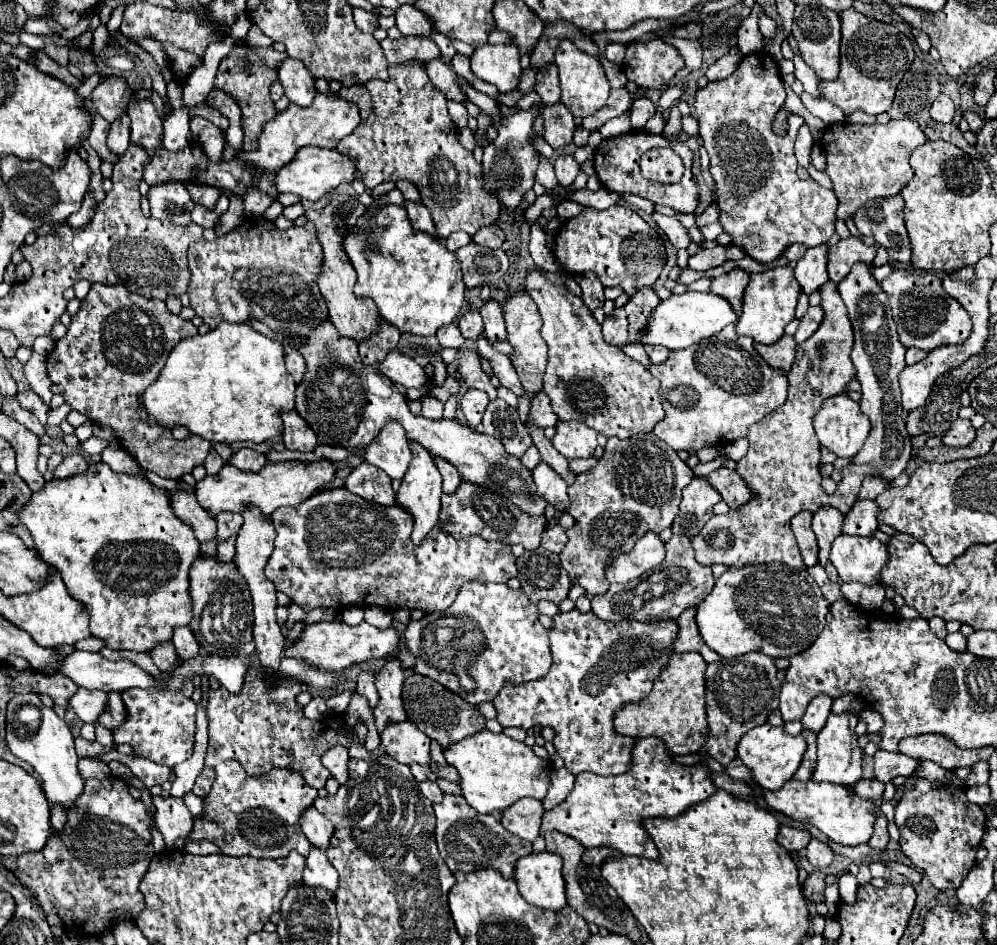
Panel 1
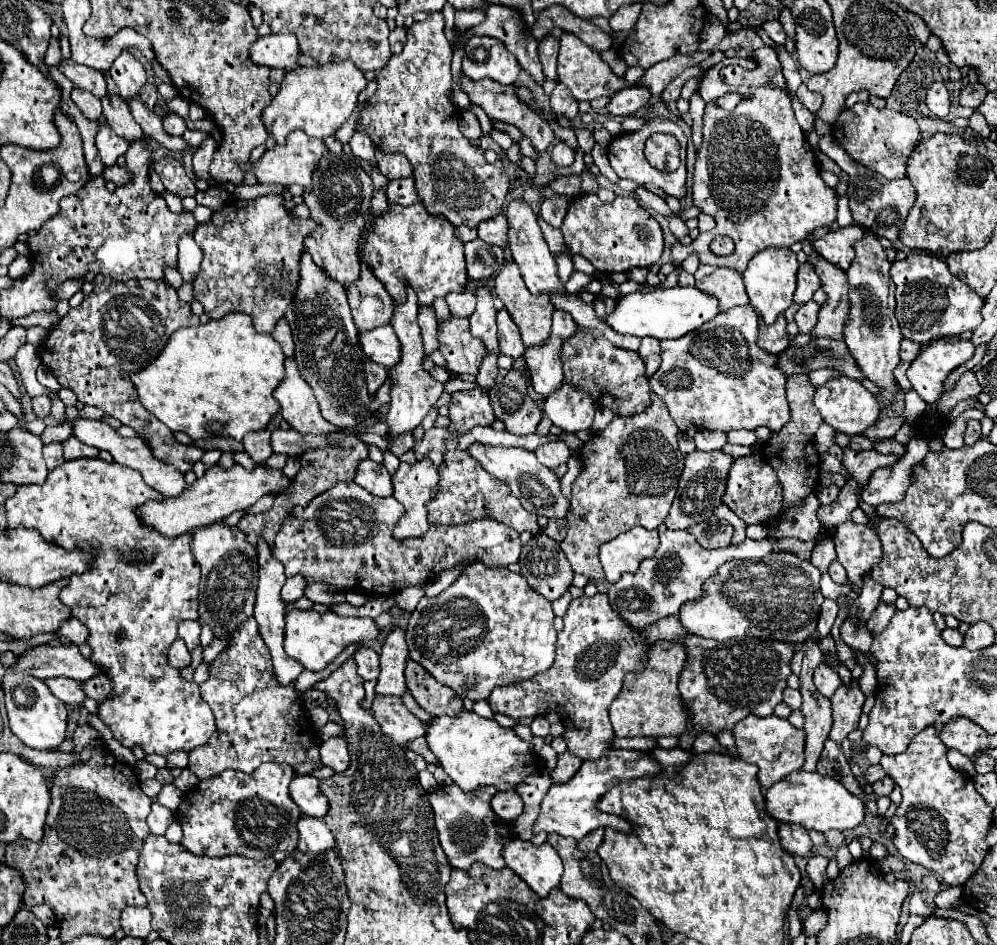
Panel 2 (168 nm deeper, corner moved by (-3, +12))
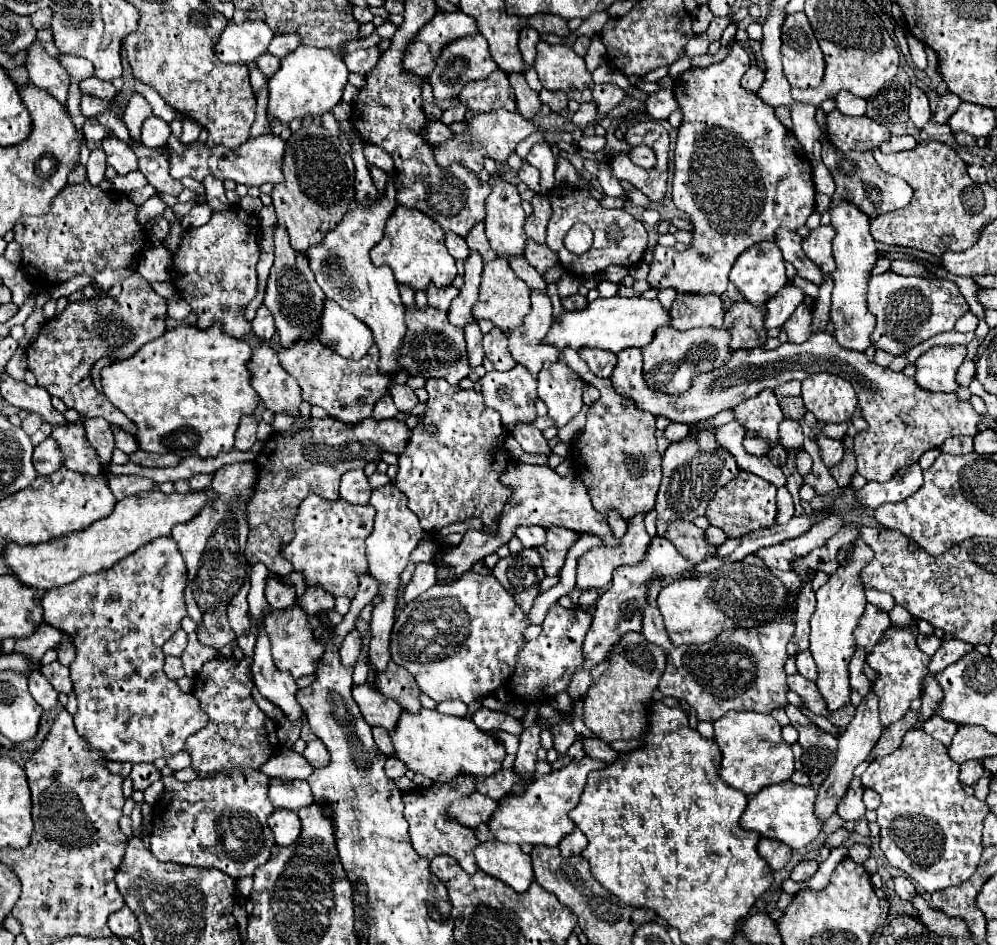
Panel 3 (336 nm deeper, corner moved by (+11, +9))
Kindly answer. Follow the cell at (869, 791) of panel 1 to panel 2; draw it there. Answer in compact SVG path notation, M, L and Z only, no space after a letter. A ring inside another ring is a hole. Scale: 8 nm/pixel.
M885 776L883 780L873 782L873 792L875 792L875 796L889 796L891 790L893 790L893 786L895 786L893 780L889 776Z

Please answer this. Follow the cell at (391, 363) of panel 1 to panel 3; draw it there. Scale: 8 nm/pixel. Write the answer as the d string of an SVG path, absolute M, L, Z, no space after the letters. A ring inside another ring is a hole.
M323 301L323 311L319 319L319 333L315 339L335 351L345 359L361 359L367 355L367 347L373 343L369 327L349 315L345 309L337 307L333 301Z

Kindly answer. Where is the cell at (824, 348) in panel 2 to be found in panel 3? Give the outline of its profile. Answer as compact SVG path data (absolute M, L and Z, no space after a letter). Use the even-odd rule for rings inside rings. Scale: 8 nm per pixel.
M815 333L813 339L805 341L805 345L795 345L795 343L783 343L773 351L765 351L763 347L755 347L755 349L737 349L723 365L723 369L715 369L709 373L701 373L695 375L693 379L693 387L689 387L689 391L685 391L683 395L665 395L661 391L649 391L645 379L643 379L643 367L641 367L641 349L633 349L633 351L621 351L621 355L617 355L617 365L613 369L611 375L611 383L613 389L619 395L625 395L627 399L631 399L635 403L635 407L639 411L647 411L655 417L663 415L667 417L671 423L697 423L697 421L705 421L715 417L719 411L723 409L733 409L737 407L741 401L761 393L763 389L775 389L781 383L787 381L803 381L809 375L821 373L821 371L829 371L833 375L841 375L845 381L849 381L857 393L859 399L859 409L861 409L861 417L867 421L867 431L861 431L859 435L853 437L853 451L855 451L855 459L857 459L857 473L861 473L867 481L889 481L893 479L901 469L911 467L915 463L919 463L921 455L925 451L937 449L941 447L941 443L949 437L955 435L977 435L977 425L981 423L979 413L971 407L969 401L961 401L957 399L955 393L933 393L933 391L925 391L917 385L915 379L905 377L903 373L891 371L887 367L879 367L873 361L867 359L865 353L853 351L853 349L845 349L841 347L831 335L827 333Z

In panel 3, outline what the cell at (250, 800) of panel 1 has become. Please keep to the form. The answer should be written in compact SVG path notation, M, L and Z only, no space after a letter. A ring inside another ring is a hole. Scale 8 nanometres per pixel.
M231 769L229 775L227 771L217 771L213 777L195 779L189 783L181 783L175 777L163 777L163 783L165 783L165 791L161 799L153 805L153 819L151 819L153 831L149 839L151 853L159 861L189 865L189 867L213 867L233 879L241 879L241 877L251 877L253 871L269 859L271 847L275 847L275 839L267 825L267 815L275 807L269 803L267 797L267 787L269 787L267 775L253 769L245 769L245 771Z

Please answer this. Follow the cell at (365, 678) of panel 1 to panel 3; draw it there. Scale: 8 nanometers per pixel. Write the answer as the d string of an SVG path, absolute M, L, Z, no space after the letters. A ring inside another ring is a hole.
M351 629L343 643L341 643L341 649L339 649L339 655L341 655L341 663L345 667L353 667L357 657L359 657L359 649L361 649L361 637L357 633L357 629Z

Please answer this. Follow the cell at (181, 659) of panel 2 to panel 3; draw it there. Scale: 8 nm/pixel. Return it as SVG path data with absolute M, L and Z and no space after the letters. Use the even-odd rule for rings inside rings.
M167 657L167 659L165 659L165 673L167 673L167 677L173 679L173 681L181 679L181 677L185 675L181 659L179 659L179 657Z

